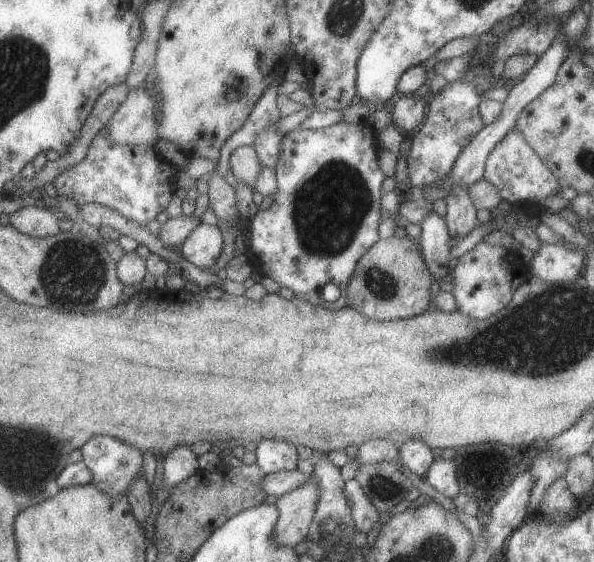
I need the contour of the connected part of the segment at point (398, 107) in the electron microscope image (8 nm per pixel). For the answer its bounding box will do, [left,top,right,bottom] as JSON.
[389,93,425,134]

